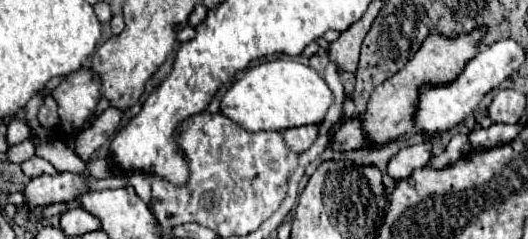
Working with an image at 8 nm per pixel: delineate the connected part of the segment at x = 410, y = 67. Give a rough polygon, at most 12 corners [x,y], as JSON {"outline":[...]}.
{"outline":[[486,27],[430,33],[372,93],[362,117],[386,145],[414,131],[420,87],[450,85]]}

